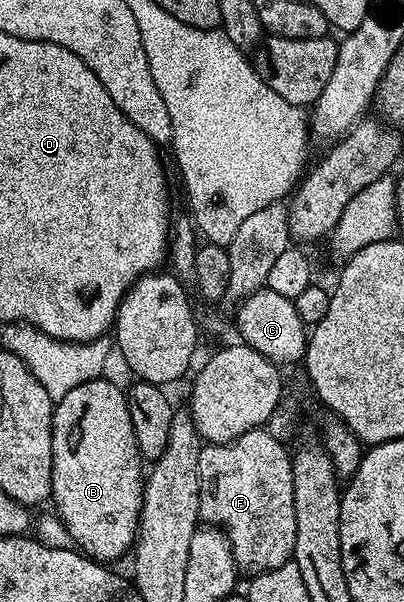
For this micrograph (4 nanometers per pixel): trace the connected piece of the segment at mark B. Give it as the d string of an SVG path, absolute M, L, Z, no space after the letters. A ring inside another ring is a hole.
M99 377L92 381L84 381L76 385L76 389L64 393L64 397L54 404L54 420L52 421L52 485L50 486L50 499L54 503L53 510L59 519L67 527L68 533L73 539L73 546L82 554L103 564L113 564L113 559L118 559L122 554L133 548L138 538L138 520L142 518L142 488L144 486L144 460L138 453L136 445L136 433L132 430L132 417L128 414L128 401L126 391L118 388L107 377Z

